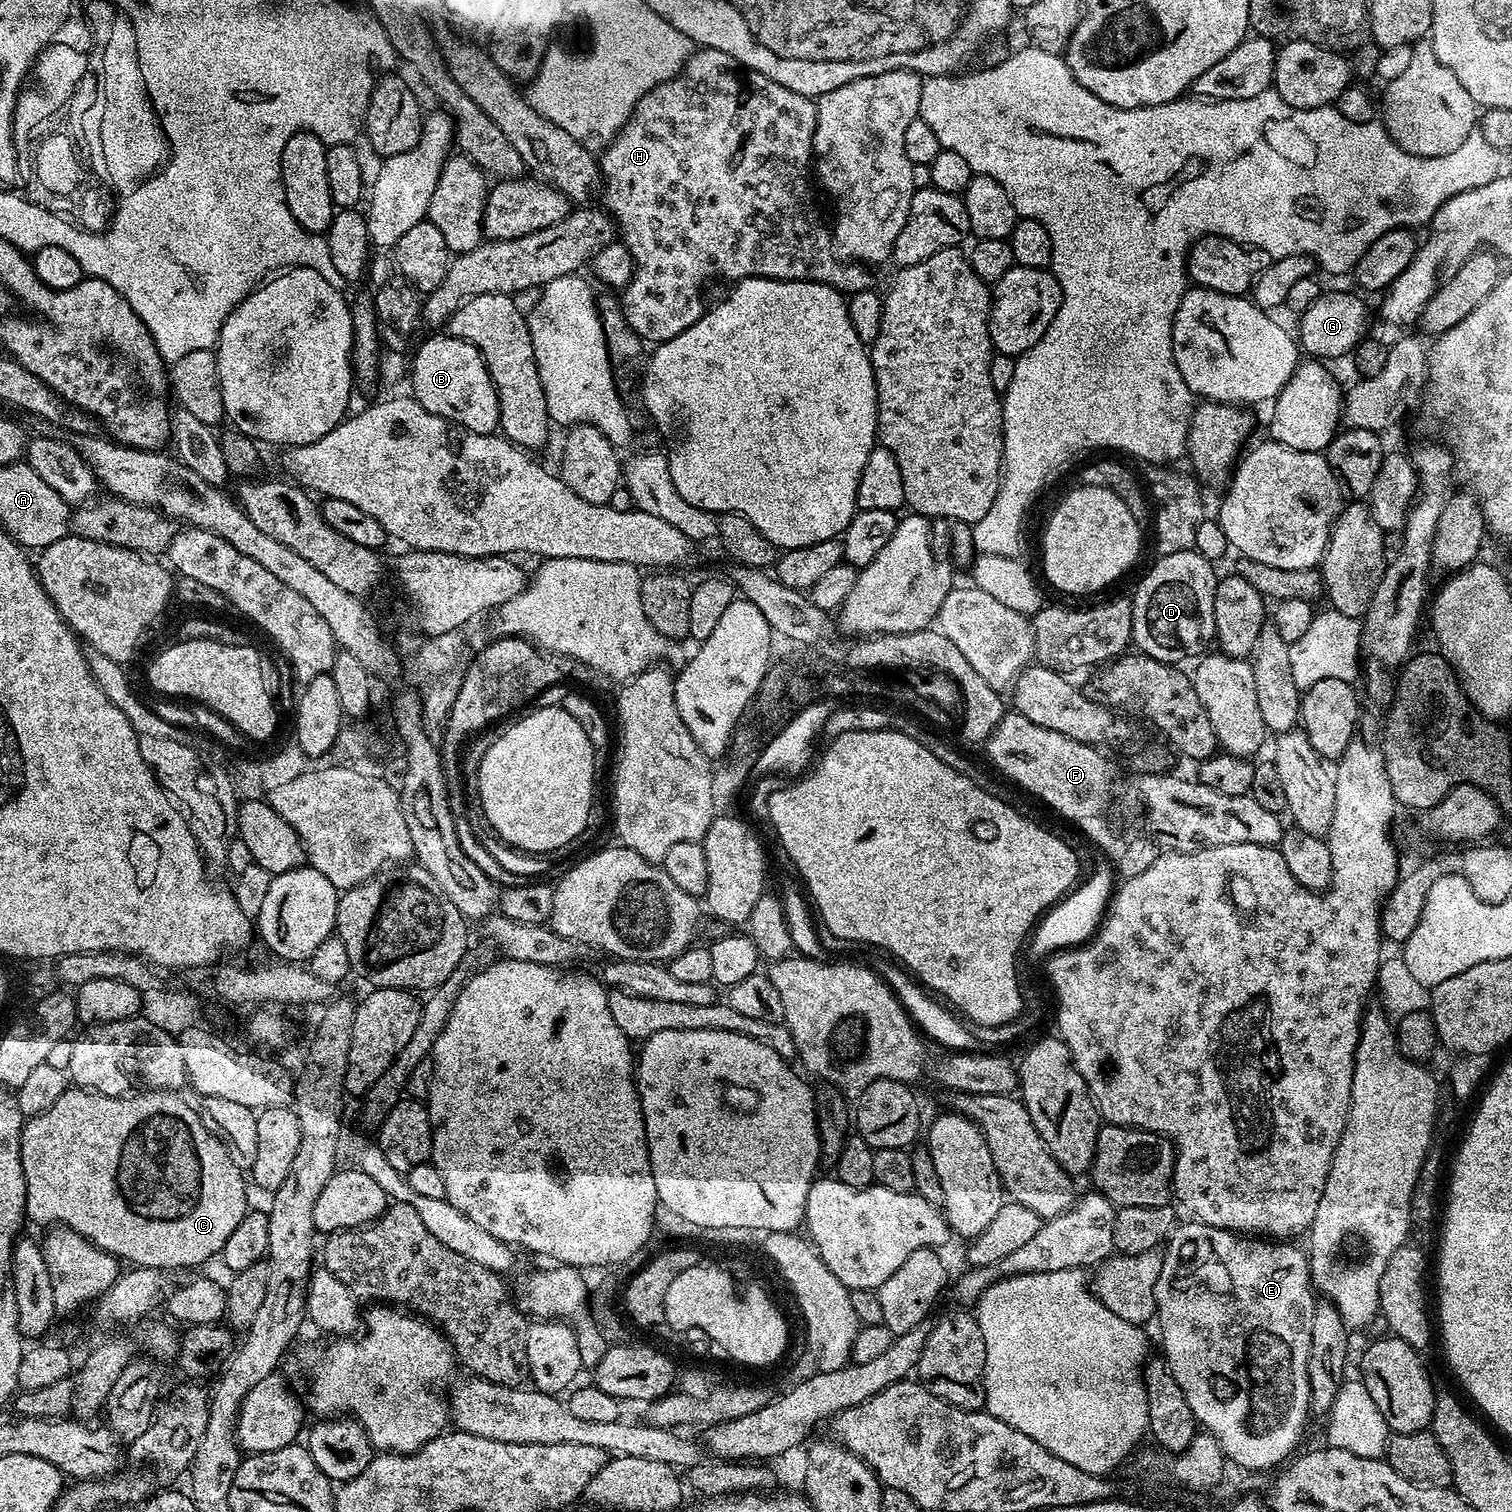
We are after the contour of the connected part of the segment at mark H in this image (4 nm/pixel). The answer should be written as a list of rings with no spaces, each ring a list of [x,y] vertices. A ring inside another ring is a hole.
[[[706,48],[697,51],[685,63],[683,72],[675,76],[674,79],[668,80],[665,84],[660,84],[659,87],[647,92],[644,97],[636,104],[636,109],[632,111],[632,117],[624,123],[624,129],[615,138],[612,143],[603,149],[604,157],[600,156],[598,160],[598,172],[602,177],[602,192],[604,188],[604,204],[603,207],[609,216],[612,217],[615,227],[618,229],[618,236],[625,247],[628,248],[628,253],[633,262],[632,281],[622,289],[622,303],[621,312],[625,316],[626,322],[633,328],[633,330],[640,336],[644,342],[655,346],[657,344],[665,344],[670,338],[678,338],[678,334],[682,334],[682,330],[686,330],[690,326],[694,326],[694,322],[698,322],[700,317],[706,311],[706,303],[704,304],[704,283],[707,280],[716,280],[721,276],[727,282],[735,282],[738,280],[745,280],[751,276],[761,276],[762,278],[770,278],[771,280],[809,280],[810,282],[818,282],[819,284],[828,284],[831,288],[837,288],[839,292],[851,294],[854,292],[867,292],[872,280],[872,276],[867,267],[863,263],[845,262],[839,258],[836,249],[833,247],[833,233],[830,231],[829,225],[824,225],[820,221],[820,212],[816,209],[816,200],[812,197],[812,184],[814,188],[814,180],[810,173],[814,168],[814,153],[812,151],[812,139],[814,138],[814,130],[816,129],[816,100],[811,96],[803,96],[794,90],[790,90],[786,86],[782,86],[778,82],[774,82],[770,78],[766,78],[761,72],[753,72],[750,68],[745,68],[736,63],[732,57],[727,56],[725,52],[719,52],[713,48]]]

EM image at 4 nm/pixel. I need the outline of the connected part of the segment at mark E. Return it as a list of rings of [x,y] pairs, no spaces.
[[[1180,1222],[1172,1229],[1172,1235],[1168,1237],[1162,1252],[1156,1283],[1155,1319],[1160,1320],[1160,1340],[1164,1343],[1163,1359],[1168,1361],[1168,1368],[1174,1374],[1174,1382],[1182,1386],[1182,1394],[1186,1394],[1186,1402],[1190,1402],[1190,1410],[1194,1410],[1197,1425],[1220,1443],[1220,1449],[1231,1463],[1233,1460],[1240,1468],[1272,1468],[1275,1464],[1283,1465],[1297,1451],[1296,1443],[1304,1436],[1304,1427],[1310,1421],[1312,1410],[1308,1359],[1310,1326],[1314,1326],[1317,1297],[1312,1287],[1312,1274],[1308,1271],[1307,1255],[1301,1249],[1299,1252],[1292,1242],[1249,1238],[1247,1235],[1228,1232],[1225,1228],[1215,1228],[1209,1224],[1188,1223],[1192,1224]]]

